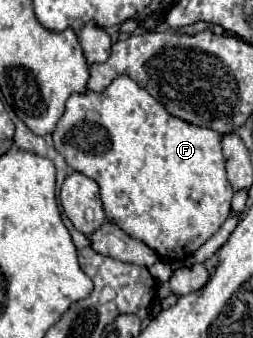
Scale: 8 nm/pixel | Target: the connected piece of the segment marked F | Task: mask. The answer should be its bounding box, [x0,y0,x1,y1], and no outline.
[53,76,235,262]

